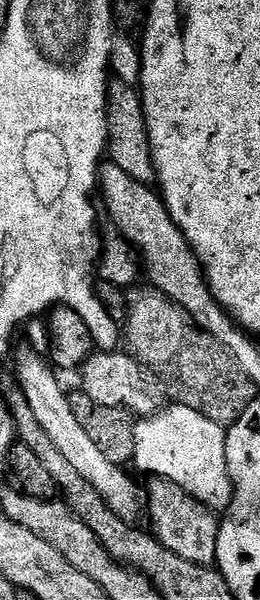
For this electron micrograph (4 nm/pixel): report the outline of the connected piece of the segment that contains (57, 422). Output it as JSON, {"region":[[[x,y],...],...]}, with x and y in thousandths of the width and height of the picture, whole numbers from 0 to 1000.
{"region":[[[92,575],[62,598],[62,625],[69,643],[115,682],[131,682],[131,695],[146,695],[146,708],[177,715],[192,735],[208,735],[208,743],[254,760],[254,768],[269,768],[269,775],[285,775],[285,782],[300,782],[300,788],[315,788],[315,795],[331,795],[331,802],[346,802],[346,808],[377,815],[377,828],[392,828],[427,853],[469,862],[469,868],[519,873],[523,863],[546,858],[542,817],[535,822],[519,802],[477,787],[488,783],[465,773],[423,768],[423,762],[408,762],[408,755],[392,755],[392,748],[362,742],[362,733],[331,723],[331,715],[315,715],[315,707],[285,697],[285,682],[269,682],[262,667],[265,653],[246,652],[231,640],[235,627],[204,617],[188,600],[165,590],[127,585],[119,577]]]}

